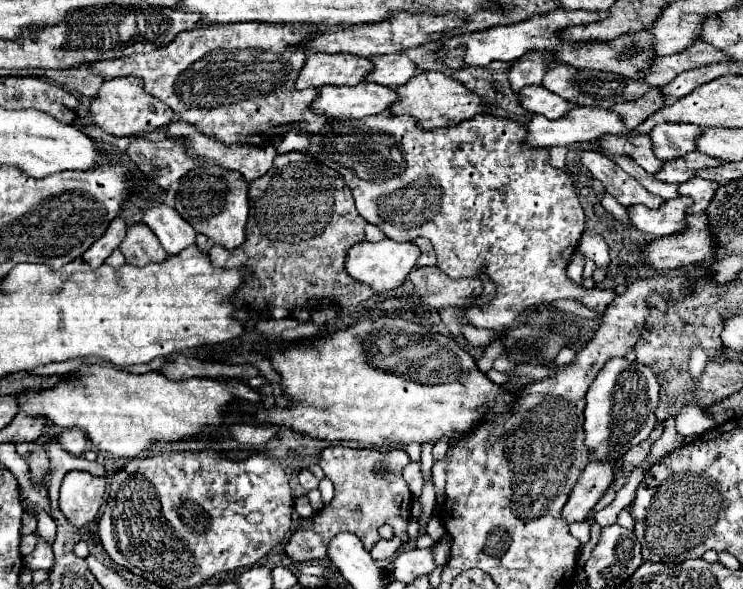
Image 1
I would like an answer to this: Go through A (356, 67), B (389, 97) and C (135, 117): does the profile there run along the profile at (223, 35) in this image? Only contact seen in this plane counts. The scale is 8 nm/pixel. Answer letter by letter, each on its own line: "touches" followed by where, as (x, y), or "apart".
A: touches (297, 78)
B: touches (312, 109)
C: touches (146, 91)

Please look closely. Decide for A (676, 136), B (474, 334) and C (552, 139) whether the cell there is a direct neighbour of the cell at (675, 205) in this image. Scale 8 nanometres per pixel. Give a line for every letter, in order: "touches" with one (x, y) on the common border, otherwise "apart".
A: apart
B: apart
C: apart

